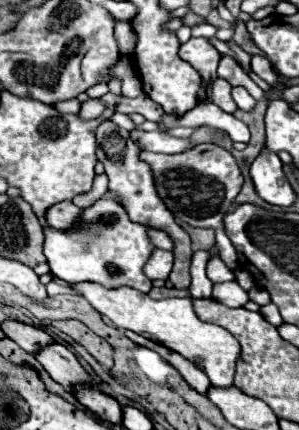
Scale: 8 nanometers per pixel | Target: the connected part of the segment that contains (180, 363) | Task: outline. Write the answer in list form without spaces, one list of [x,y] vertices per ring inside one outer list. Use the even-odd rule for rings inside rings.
[[[126,332],[126,336],[128,336],[134,344],[138,344],[138,346],[146,346],[146,348],[158,352],[166,362],[170,362],[170,364],[172,364],[172,366],[182,374],[182,378],[190,384],[190,388],[194,388],[198,394],[206,396],[206,392],[208,392],[208,388],[210,388],[210,380],[208,380],[208,376],[206,376],[198,366],[194,366],[194,364],[188,362],[186,358],[182,358],[180,354],[170,352],[170,350],[164,348],[162,344],[150,342],[150,340],[146,340],[146,338],[134,334],[134,332]]]

